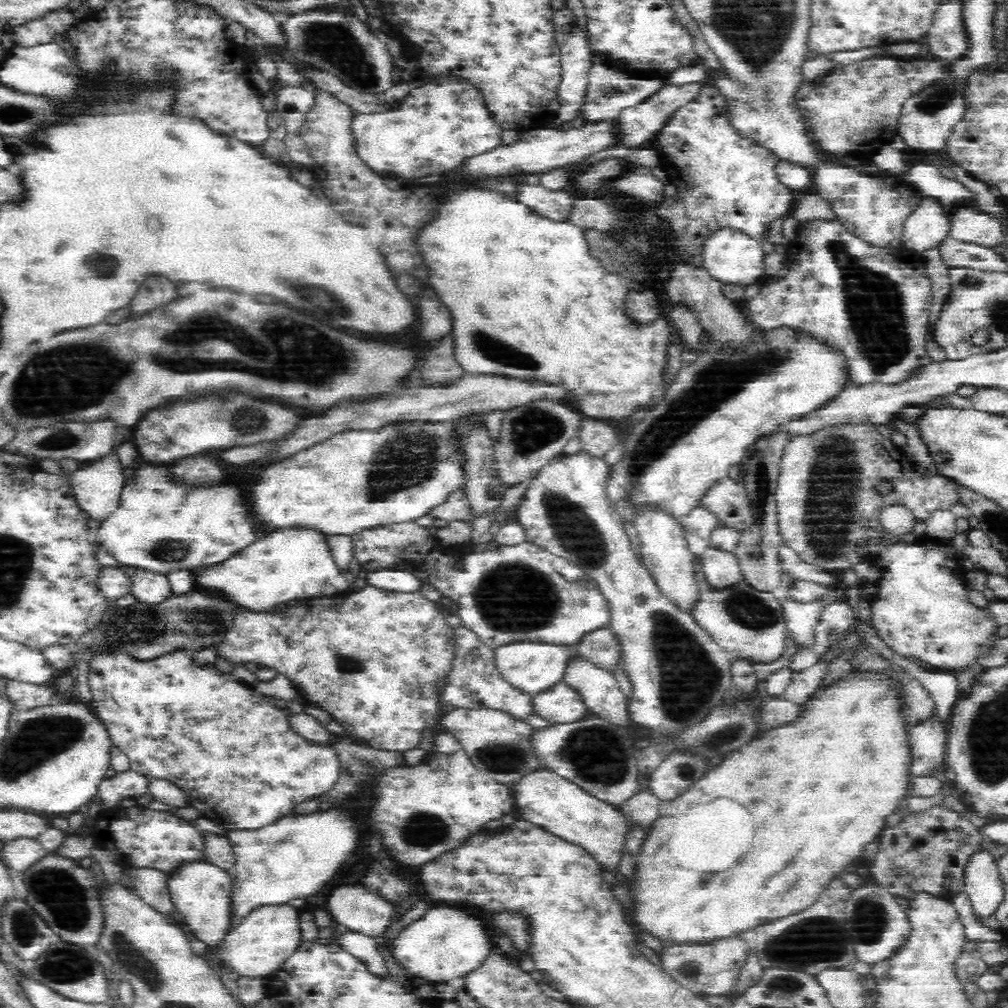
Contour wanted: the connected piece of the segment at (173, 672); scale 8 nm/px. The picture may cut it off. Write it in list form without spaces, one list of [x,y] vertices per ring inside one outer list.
[[[176,647],[171,651],[162,653],[160,658],[156,657],[154,662],[152,660],[140,660],[132,653],[124,651],[96,653],[88,658],[86,676],[88,676],[90,692],[92,693],[90,705],[106,725],[115,748],[129,758],[132,771],[149,779],[166,780],[166,782],[171,782],[174,786],[183,790],[198,816],[213,820],[214,824],[225,830],[226,834],[262,828],[278,817],[292,812],[300,802],[328,792],[328,789],[331,789],[336,782],[339,769],[338,759],[333,749],[328,746],[322,748],[316,743],[306,740],[303,736],[298,736],[289,722],[289,716],[286,716],[282,709],[276,706],[276,702],[272,698],[258,691],[254,685],[248,685],[236,679],[231,672],[225,674],[222,670],[218,670],[214,663],[198,661],[196,654],[197,651],[192,651],[186,647]]]

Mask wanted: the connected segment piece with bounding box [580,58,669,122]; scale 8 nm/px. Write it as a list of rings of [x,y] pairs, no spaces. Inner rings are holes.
[[[594,58],[590,74],[588,74],[588,92],[581,107],[580,115],[586,122],[616,119],[626,108],[642,104],[645,100],[651,99],[652,96],[658,94],[660,89],[668,84],[668,81],[669,78],[665,77],[653,78],[624,73],[618,68],[608,65],[608,63],[604,63],[604,60]]]

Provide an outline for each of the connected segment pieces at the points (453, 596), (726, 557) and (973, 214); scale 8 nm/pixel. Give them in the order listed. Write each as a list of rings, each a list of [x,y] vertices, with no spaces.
[[[417,522],[362,530],[349,537],[352,558],[362,571],[398,570],[414,573],[422,585],[430,586],[442,597],[458,604],[454,621],[478,637],[486,648],[496,650],[500,646],[523,641],[574,645],[600,628],[610,627],[612,611],[596,583],[587,578],[585,588],[577,587],[574,580],[568,580],[556,567],[558,560],[566,562],[566,559],[532,541],[526,540],[512,546],[494,541],[480,544],[469,541],[465,545],[446,547]]]
[[[707,548],[697,558],[698,566],[710,592],[724,592],[743,582],[743,576],[732,552]]]
[[[972,207],[952,210],[952,230],[949,236],[960,242],[973,242],[980,246],[994,247],[1005,235],[1002,220],[976,212]]]

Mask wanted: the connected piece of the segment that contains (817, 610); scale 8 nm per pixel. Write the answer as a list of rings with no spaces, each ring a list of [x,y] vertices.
[[[786,599],[783,602],[786,626],[792,631],[794,644],[805,645],[810,648],[814,644],[811,634],[818,615],[824,610],[824,600],[820,599],[814,604],[798,604]]]

